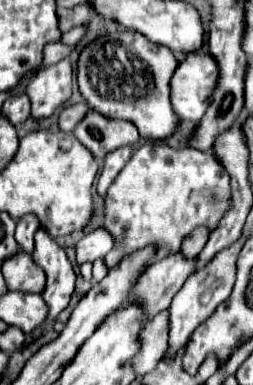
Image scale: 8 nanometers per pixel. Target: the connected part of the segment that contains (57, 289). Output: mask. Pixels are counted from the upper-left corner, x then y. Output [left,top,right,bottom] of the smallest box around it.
[32,226,76,324]

